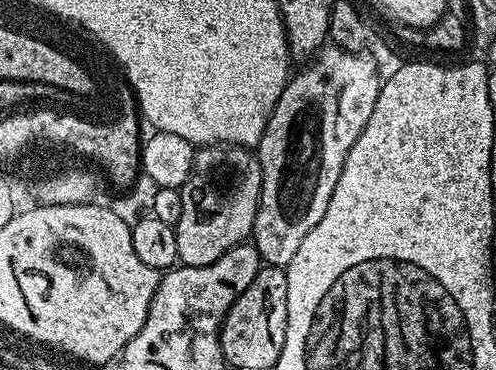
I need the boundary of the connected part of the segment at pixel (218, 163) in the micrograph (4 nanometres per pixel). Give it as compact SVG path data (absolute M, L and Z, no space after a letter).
M208 144L195 151L194 168L180 191L180 222L174 225L179 261L188 268L208 266L253 233L262 197L262 167L249 148Z

